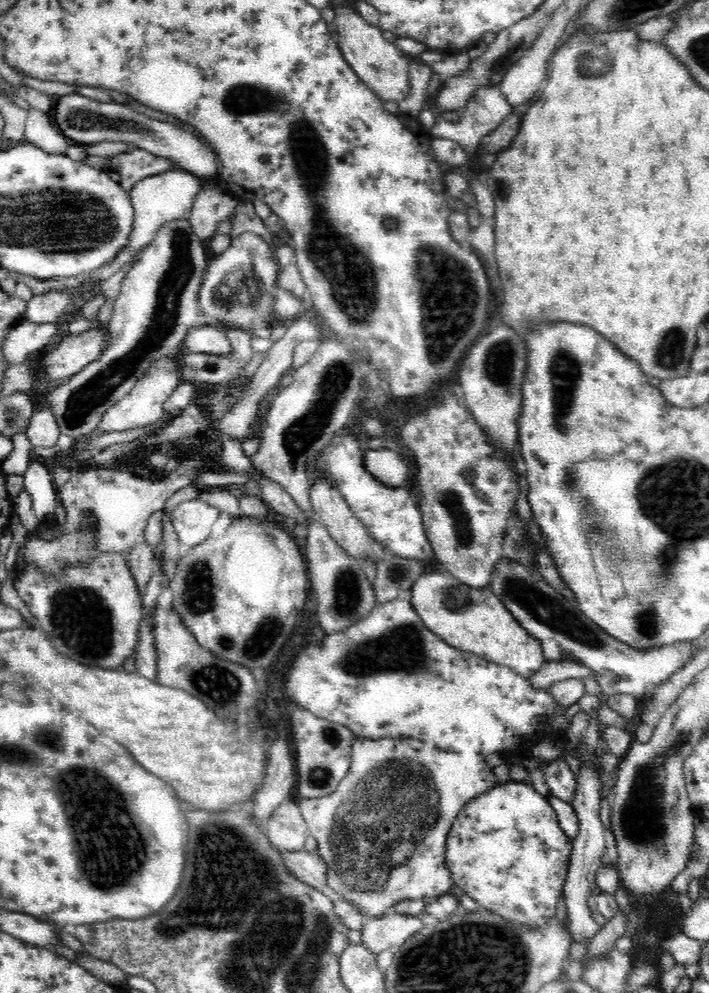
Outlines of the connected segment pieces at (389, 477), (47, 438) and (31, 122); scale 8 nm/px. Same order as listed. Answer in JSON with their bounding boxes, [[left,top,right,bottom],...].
[[364,451,408,487],[25,402,61,447],[24,110,69,154]]

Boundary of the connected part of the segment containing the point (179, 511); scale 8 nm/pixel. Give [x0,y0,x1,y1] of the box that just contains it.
[171,500,220,557]

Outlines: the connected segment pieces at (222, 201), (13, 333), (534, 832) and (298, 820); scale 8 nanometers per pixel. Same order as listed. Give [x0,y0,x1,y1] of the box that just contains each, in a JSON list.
[[188,188,238,251],[1,318,58,366],[445,781,573,930],[265,802,309,851]]

